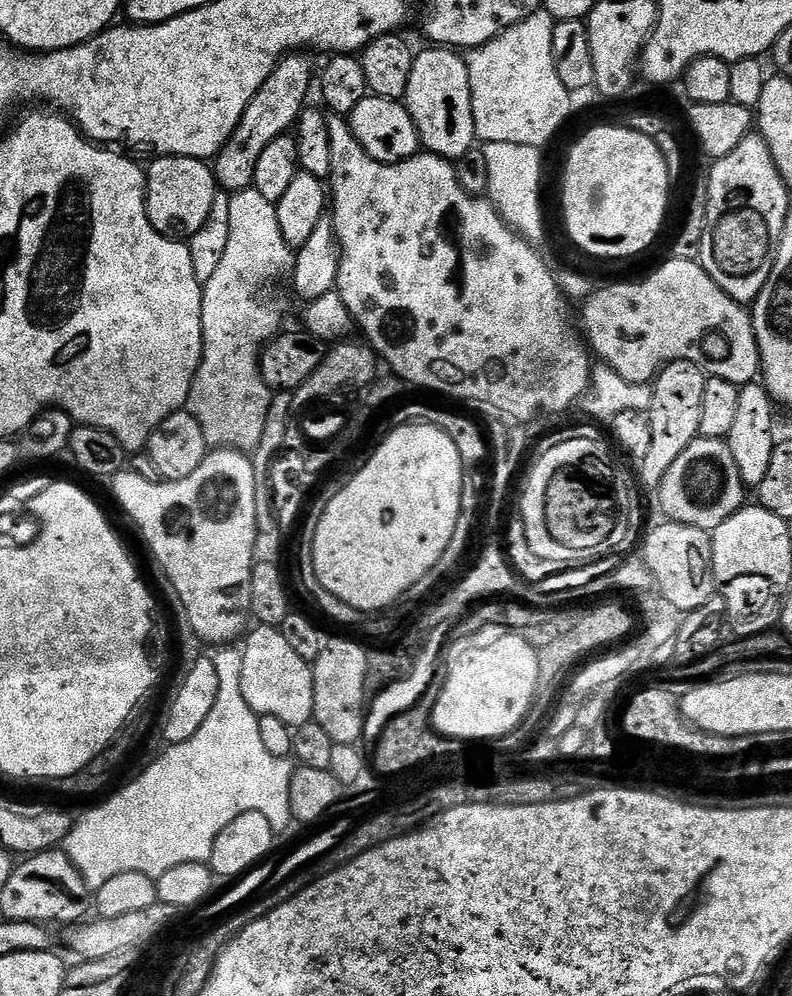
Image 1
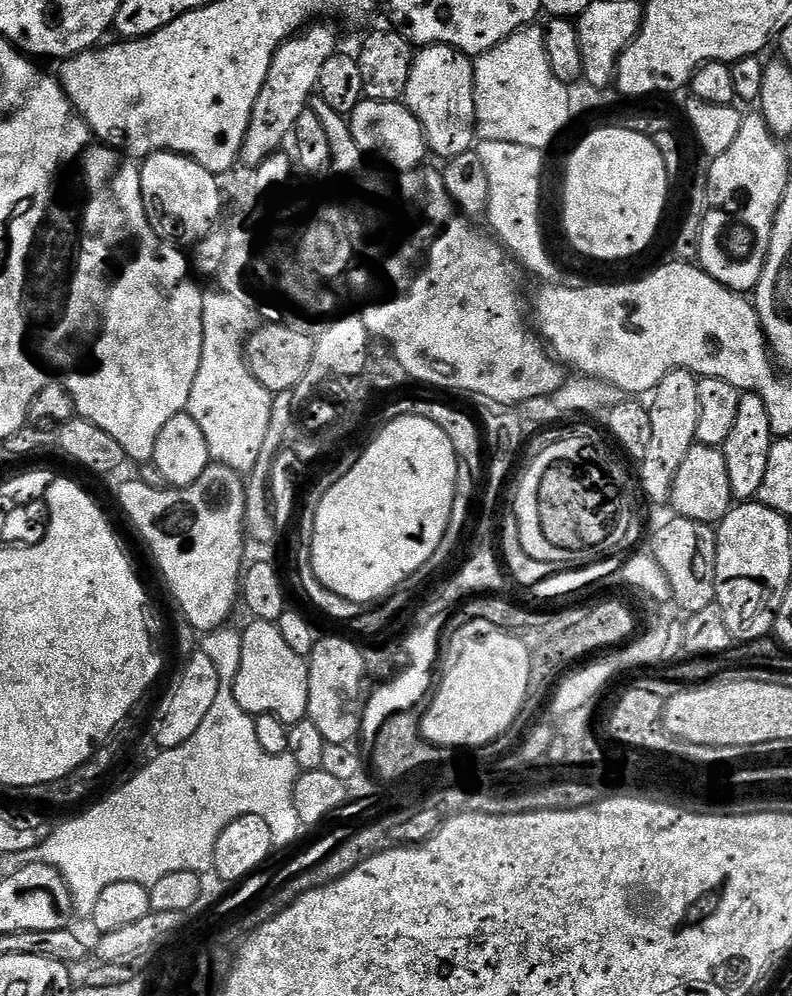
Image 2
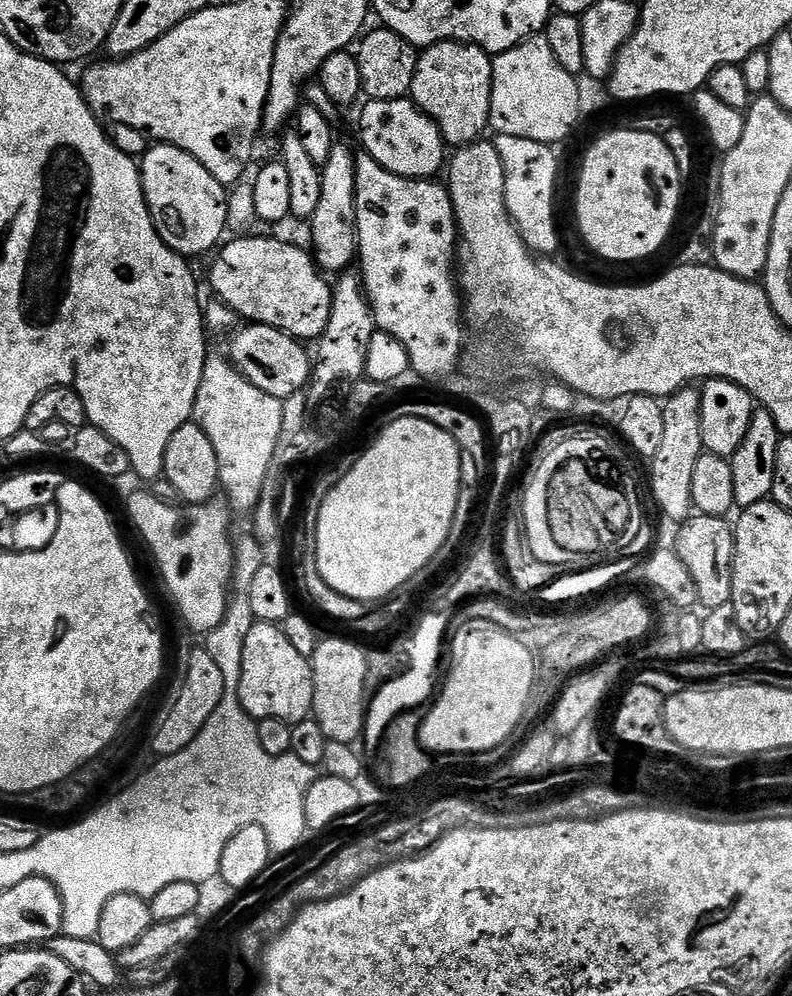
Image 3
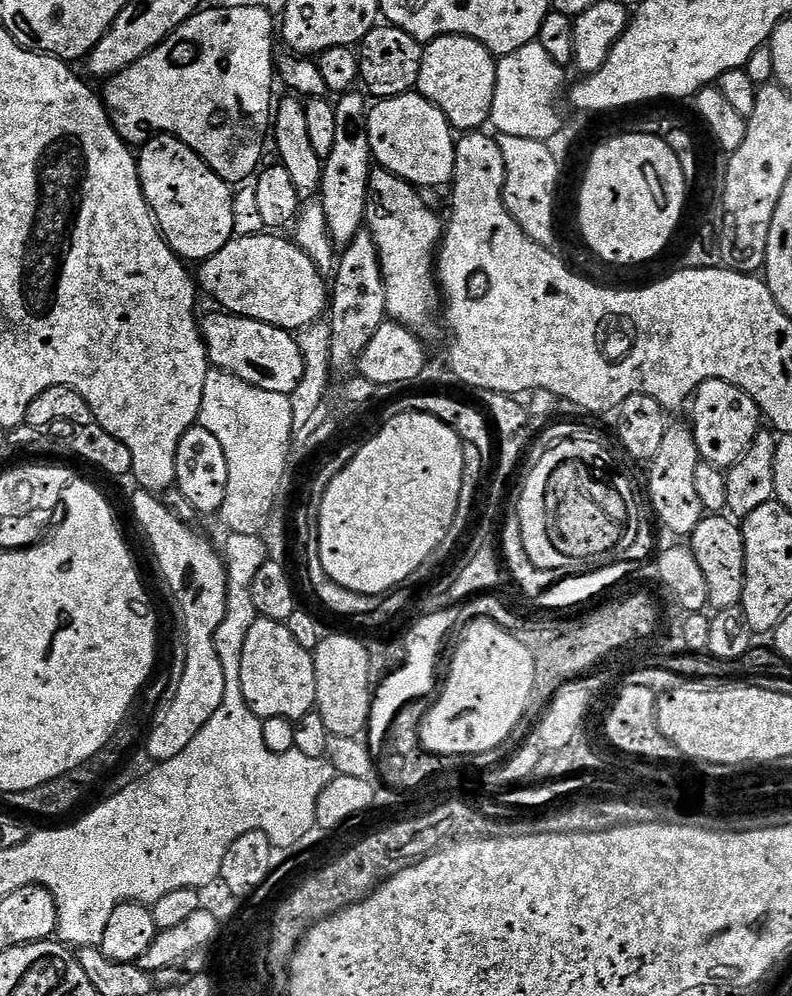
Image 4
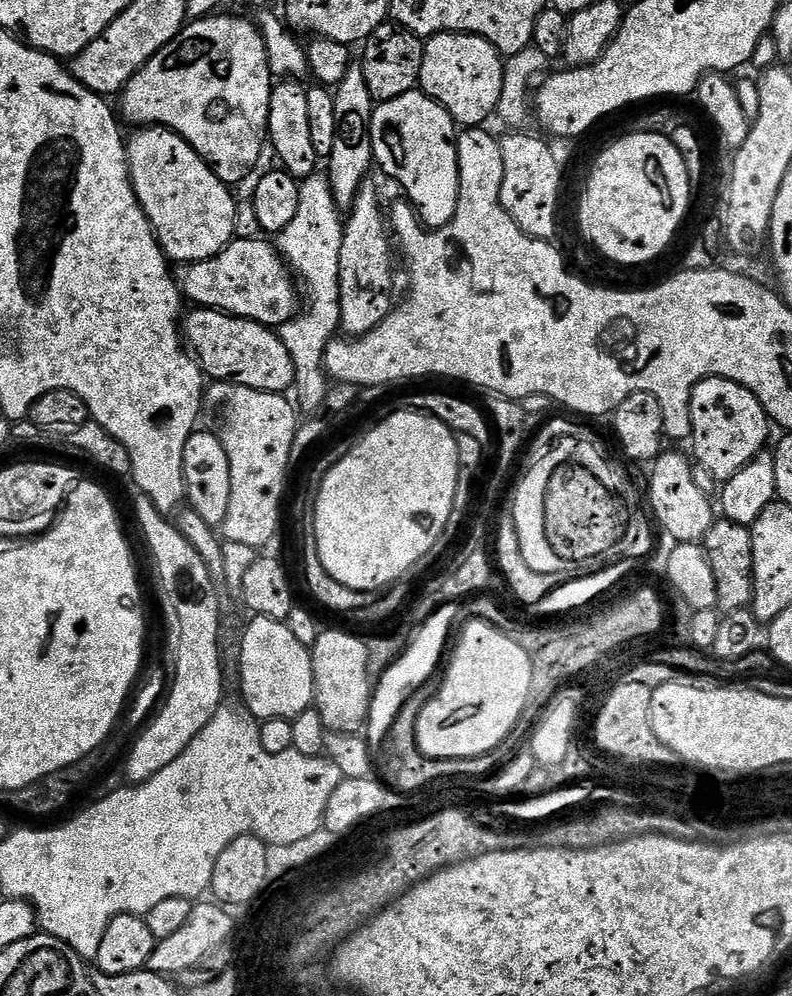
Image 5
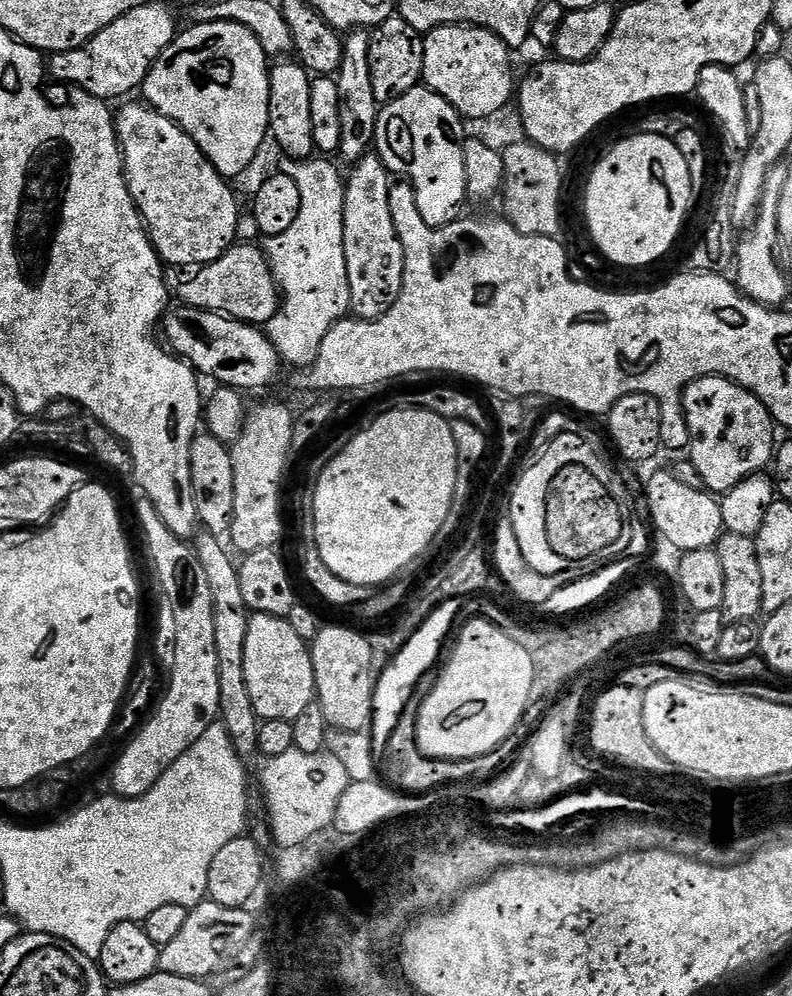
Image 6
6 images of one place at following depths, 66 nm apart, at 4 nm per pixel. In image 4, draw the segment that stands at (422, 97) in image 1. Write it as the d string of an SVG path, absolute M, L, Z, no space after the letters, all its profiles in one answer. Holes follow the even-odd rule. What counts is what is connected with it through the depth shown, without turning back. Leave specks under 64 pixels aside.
M440 36L437 40L427 41L422 70L418 74L416 88L421 96L425 96L442 114L446 114L448 123L457 133L475 132L483 129L491 118L491 104L494 102L496 80L496 60L474 38L469 36Z

